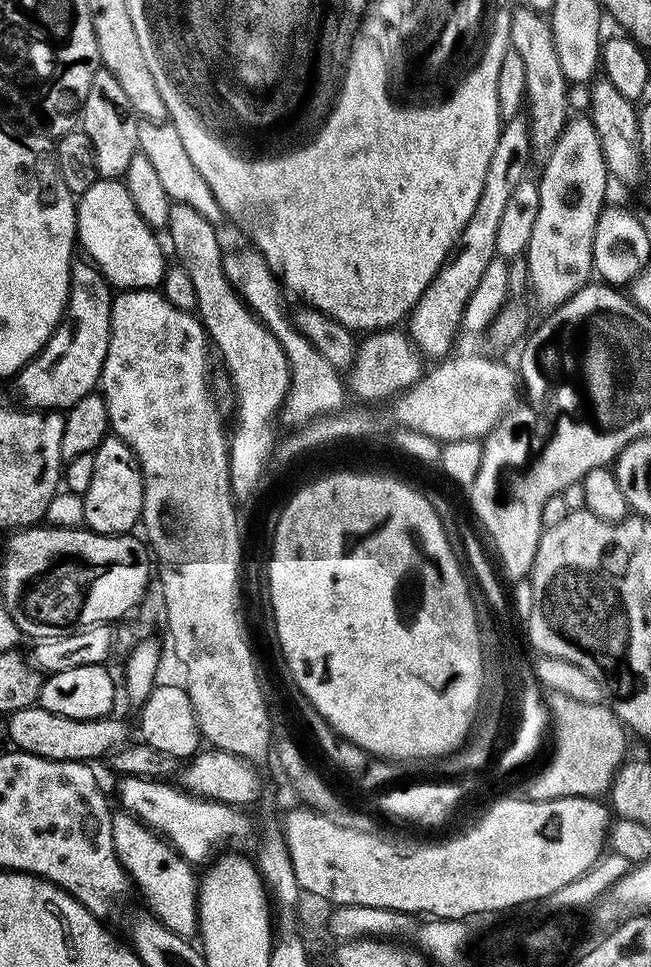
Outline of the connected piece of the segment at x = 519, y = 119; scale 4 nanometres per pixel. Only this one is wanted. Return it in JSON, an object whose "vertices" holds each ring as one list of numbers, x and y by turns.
{"vertices":[[521,114,503,121,498,143,494,146,494,155,490,157,490,167,486,169,486,182,482,182,482,195,478,197,478,206,474,206,474,214,470,214,470,222,466,222,462,234,456,240,452,255,438,270,430,286,426,286,407,317,406,331,412,337,421,357,444,358,453,351,452,343,456,340,456,332,461,331,460,323,466,310,466,302,470,302,474,286,478,286,478,281,482,279,482,270,486,270,486,266,490,266,490,262,497,259,496,243,502,213,512,191,529,175,528,159,532,155,534,149,527,115]]}

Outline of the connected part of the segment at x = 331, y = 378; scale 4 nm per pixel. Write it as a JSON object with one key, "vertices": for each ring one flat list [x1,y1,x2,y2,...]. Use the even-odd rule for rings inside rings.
{"vertices":[[255,246,247,247,232,249,229,247,222,258,222,270,230,286,234,286,236,293,248,304,249,310,255,316,261,317,263,324,270,330,270,334,278,338,286,354,288,369,292,372,292,377,284,399,282,420,288,424,303,426,318,419,319,416,341,411,346,404,344,401,346,384,341,373,334,366,330,366,330,362,326,362,326,358,322,358,322,354,318,354,318,350,314,350,314,346,310,346,306,338,302,338,290,312,288,316,287,310,284,309,285,293,282,291,282,284,277,273,273,272,264,255]]}

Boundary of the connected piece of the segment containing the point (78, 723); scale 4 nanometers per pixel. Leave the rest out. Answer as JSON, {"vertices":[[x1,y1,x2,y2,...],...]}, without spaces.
{"vertices":[[39,703,22,710,14,710,7,717,7,739,12,740,13,749,34,754,47,760,79,760,97,762,105,756,111,757,129,743,128,728,120,720,101,718,99,720,79,720,66,718,66,714,54,714,54,710,41,708]]}

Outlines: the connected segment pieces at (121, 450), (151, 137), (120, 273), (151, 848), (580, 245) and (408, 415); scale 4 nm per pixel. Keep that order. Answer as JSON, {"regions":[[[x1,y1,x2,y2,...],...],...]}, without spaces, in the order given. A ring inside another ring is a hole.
{"regions":[[[115,434,105,436,94,453,96,465,94,478,82,494,84,521,89,529,103,536,122,536,133,531,141,523,144,514,144,476,136,465,136,455]],[[141,119,138,126,138,142,139,151,144,152,146,158,150,158,150,163,154,166,166,194,173,202,198,210,202,218,215,225,219,225,225,219,223,210,218,206,218,198,214,198,214,190,210,190,206,178,202,178,194,162,190,162,190,154,186,154,182,147,182,137,178,135,178,130,174,130,171,122]],[[101,178,94,182,94,186,90,186,90,190,86,190,80,195,76,205,76,234,79,247,84,247,83,255,96,265,96,269,108,279,108,283,112,285,113,289,159,289,163,285,166,271,166,263,164,264,165,245,162,240,162,245,160,245,160,240,156,237,159,235,144,221,138,206,134,206,123,179,106,180]],[[123,810,112,818,114,846,120,864,128,873,131,883,140,887,147,911,161,920,179,936,191,937,198,928,198,876,193,865,182,859,163,836,152,831,147,824]],[[576,114,562,130,558,142,547,153,548,161,544,164,544,173,538,176,540,197,538,198,538,222,534,222,534,231,528,243,528,283,531,291,536,291,536,300,544,310,557,308,564,304,579,288,593,279,592,243,594,230,600,212,606,207,604,195,608,192,610,173,606,158,602,154,602,142,594,130,591,119,584,114]],[[456,355,433,363,436,365,431,365,414,387,395,397,392,416,399,427,421,432,439,442,480,440,508,415,515,405,512,403,516,392,518,396,517,369,488,356]]]}

